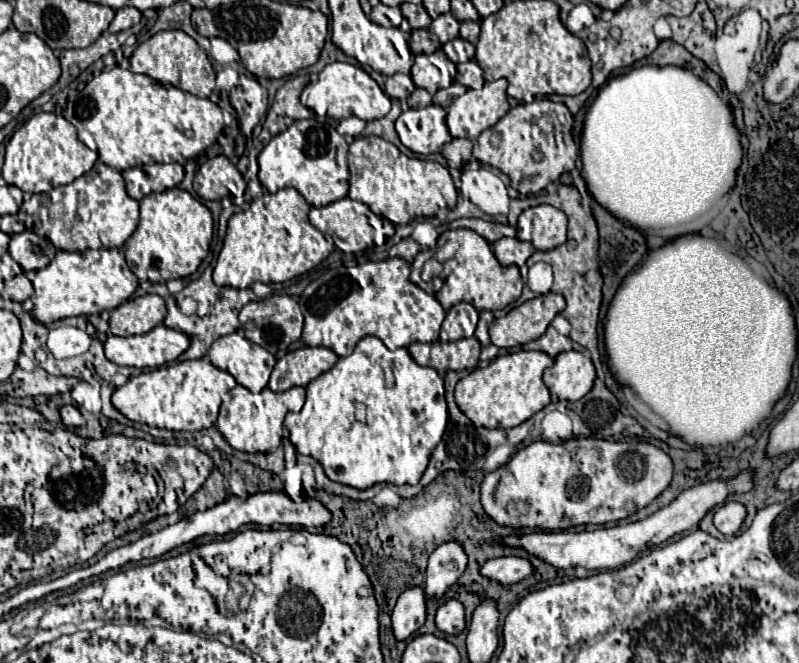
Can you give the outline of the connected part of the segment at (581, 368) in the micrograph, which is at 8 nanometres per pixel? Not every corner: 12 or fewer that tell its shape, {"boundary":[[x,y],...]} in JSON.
{"boundary":[[557,355],[543,373],[547,389],[565,401],[585,397],[595,381],[591,359]]}

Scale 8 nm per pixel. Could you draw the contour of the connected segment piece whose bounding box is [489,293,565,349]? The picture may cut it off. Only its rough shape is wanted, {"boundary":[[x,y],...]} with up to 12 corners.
{"boundary":[[547,293],[513,307],[489,327],[491,343],[539,339],[565,299]]}

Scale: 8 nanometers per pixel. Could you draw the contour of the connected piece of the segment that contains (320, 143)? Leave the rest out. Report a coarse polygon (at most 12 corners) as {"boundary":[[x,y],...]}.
{"boundary":[[303,119],[259,153],[269,193],[313,207],[348,195],[347,141]]}

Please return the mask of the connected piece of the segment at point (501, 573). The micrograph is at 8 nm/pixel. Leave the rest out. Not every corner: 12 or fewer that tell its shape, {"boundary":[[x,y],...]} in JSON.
{"boundary":[[499,557],[485,563],[481,575],[511,585],[535,567],[523,557]]}

